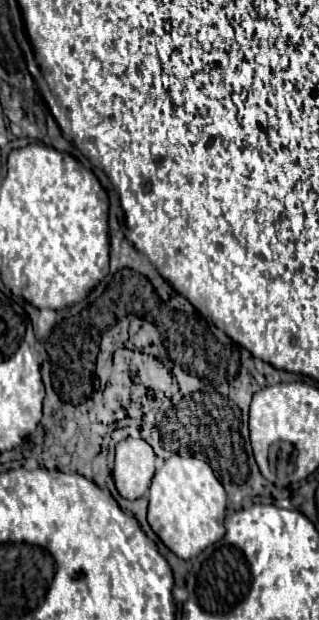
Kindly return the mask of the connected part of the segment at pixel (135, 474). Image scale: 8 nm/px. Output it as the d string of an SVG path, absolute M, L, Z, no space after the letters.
M123 439L115 449L113 479L121 497L139 499L149 489L155 473L155 453L143 439Z

